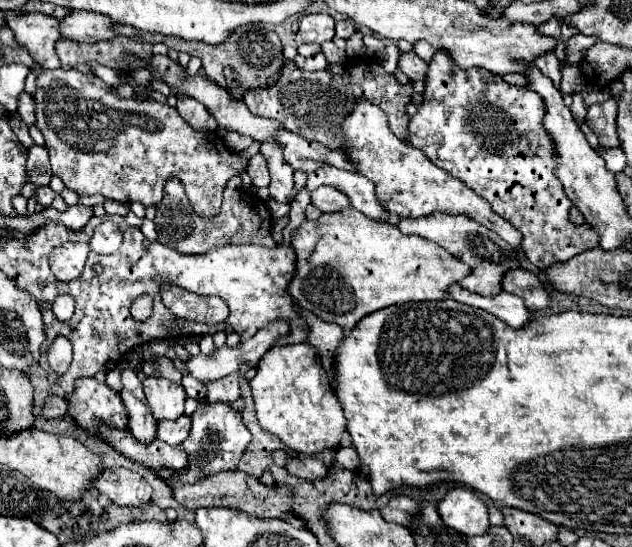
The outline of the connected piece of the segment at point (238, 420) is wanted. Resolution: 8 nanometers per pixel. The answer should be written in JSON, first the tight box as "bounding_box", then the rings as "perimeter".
{"bounding_box":[171,400,251,482],"perimeter":[[[199,400],[197,410],[191,414],[193,426],[189,432],[189,438],[181,444],[189,454],[189,468],[183,472],[173,472],[171,478],[183,480],[183,482],[195,482],[203,476],[217,474],[221,470],[235,470],[241,456],[245,454],[247,444],[251,442],[251,432],[243,424],[241,412],[231,408],[229,402],[213,402]]]}

